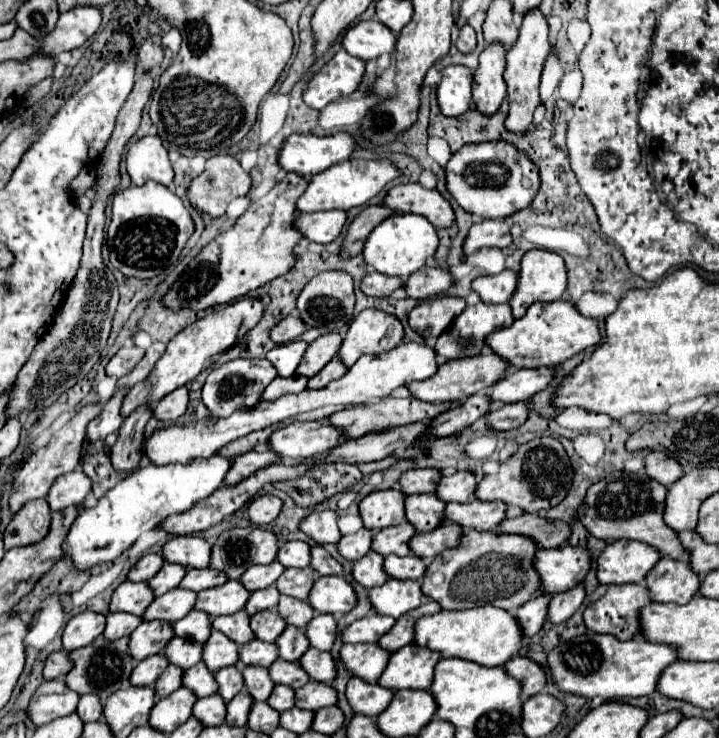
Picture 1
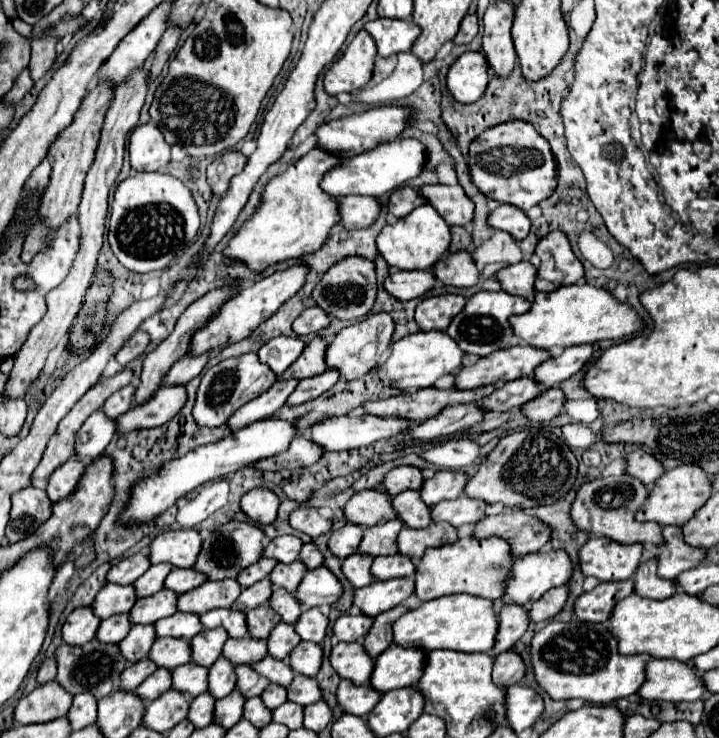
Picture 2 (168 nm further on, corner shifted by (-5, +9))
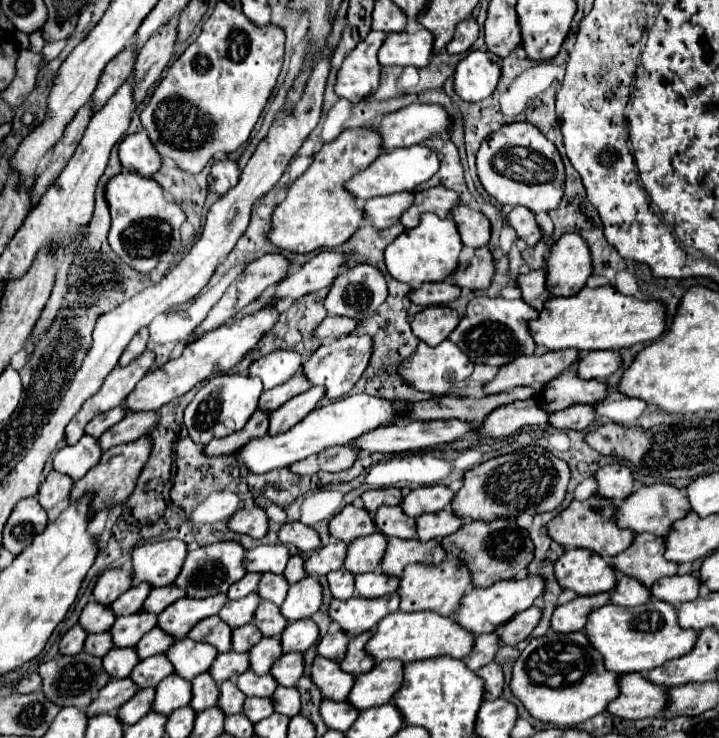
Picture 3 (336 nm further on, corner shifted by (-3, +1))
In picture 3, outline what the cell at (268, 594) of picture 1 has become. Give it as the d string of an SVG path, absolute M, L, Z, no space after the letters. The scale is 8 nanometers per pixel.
M250 593L242 599L236 599L236 601L228 601L228 605L218 613L228 625L232 627L242 627L246 623L250 623L254 619L254 613L256 613L256 607L260 603L260 597L258 593Z

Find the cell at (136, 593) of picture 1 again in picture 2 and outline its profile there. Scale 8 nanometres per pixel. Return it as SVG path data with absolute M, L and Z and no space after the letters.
M108 583L108 585L104 585L98 591L98 595L94 597L90 607L96 613L96 617L108 619L112 615L128 613L134 603L136 603L136 597L134 597L132 585L114 585L114 583Z

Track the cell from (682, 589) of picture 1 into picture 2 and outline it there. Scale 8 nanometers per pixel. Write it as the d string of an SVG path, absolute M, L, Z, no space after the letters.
M642 561L634 573L634 593L646 599L666 599L676 591L676 583L656 577L656 561Z

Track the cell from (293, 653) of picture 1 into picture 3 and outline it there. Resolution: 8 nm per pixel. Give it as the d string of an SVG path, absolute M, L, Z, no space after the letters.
M264 637L248 653L250 653L250 669L258 675L266 675L282 655L282 643L278 637Z

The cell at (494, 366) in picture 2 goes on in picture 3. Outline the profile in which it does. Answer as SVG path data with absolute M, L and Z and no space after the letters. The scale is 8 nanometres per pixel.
M562 349L548 351L544 355L520 355L514 361L500 367L498 375L484 385L484 393L500 393L510 391L514 387L540 387L546 381L558 377L570 365L578 361L578 351Z

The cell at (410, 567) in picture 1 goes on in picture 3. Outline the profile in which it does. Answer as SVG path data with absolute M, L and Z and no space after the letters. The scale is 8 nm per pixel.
M362 573L356 577L356 591L360 597L376 599L390 593L396 593L400 585L398 577L390 577L386 573Z

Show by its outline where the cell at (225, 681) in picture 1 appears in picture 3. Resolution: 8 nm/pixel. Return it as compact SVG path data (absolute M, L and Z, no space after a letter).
M202 673L192 681L192 707L194 711L204 711L218 703L218 685L210 677L210 673Z

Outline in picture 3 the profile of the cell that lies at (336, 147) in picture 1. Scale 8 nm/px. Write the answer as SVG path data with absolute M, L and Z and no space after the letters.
M408 105L382 115L382 121L372 125L372 129L380 133L382 149L392 151L396 147L422 143L432 133L446 133L448 121L448 113L440 105Z

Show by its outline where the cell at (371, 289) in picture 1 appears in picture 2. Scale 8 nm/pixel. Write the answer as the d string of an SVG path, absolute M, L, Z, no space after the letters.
M392 271L384 287L396 299L406 301L424 297L430 289L434 289L434 283L436 277L432 271Z

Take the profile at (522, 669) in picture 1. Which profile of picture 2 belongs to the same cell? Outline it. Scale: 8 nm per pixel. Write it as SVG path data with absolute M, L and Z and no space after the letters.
M504 651L494 659L492 681L498 687L510 687L520 683L524 679L524 673L526 673L526 665L516 651Z

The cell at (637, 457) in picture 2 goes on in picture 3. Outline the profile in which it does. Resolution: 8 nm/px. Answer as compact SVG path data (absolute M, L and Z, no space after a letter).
M612 463L594 473L598 479L598 493L610 499L626 499L634 489L634 475L626 465Z

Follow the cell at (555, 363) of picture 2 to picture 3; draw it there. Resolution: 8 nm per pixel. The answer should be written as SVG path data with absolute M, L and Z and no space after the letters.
M588 351L578 357L578 377L582 379L604 379L620 367L616 351Z

